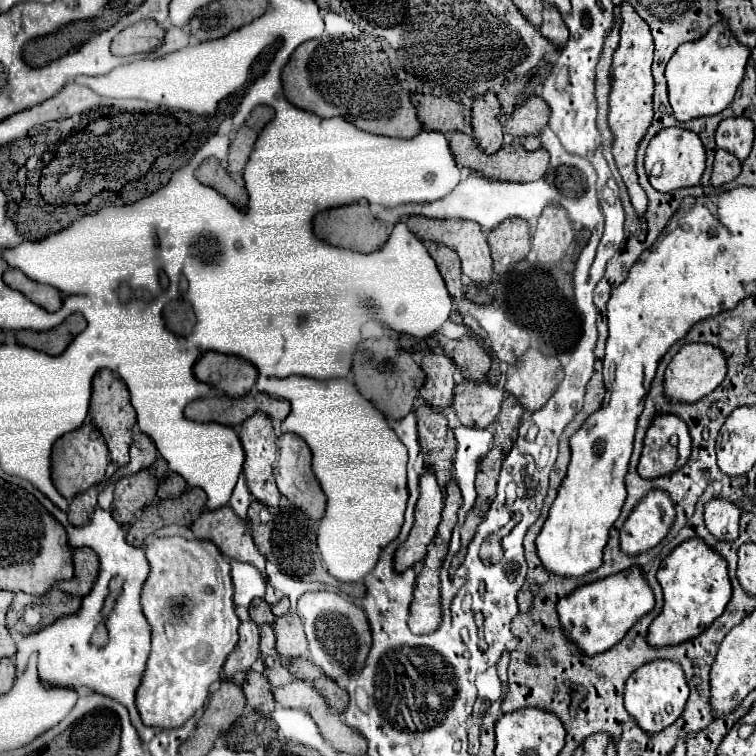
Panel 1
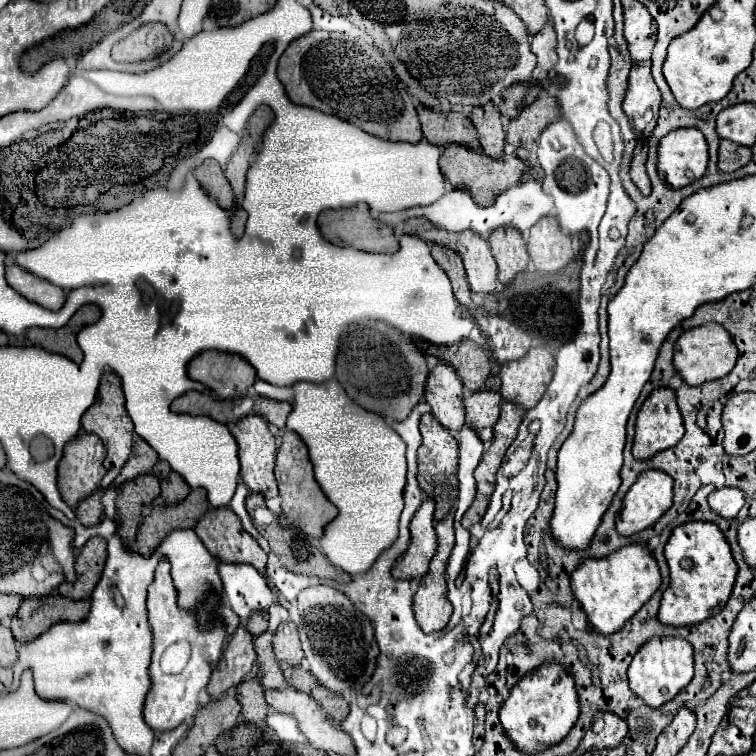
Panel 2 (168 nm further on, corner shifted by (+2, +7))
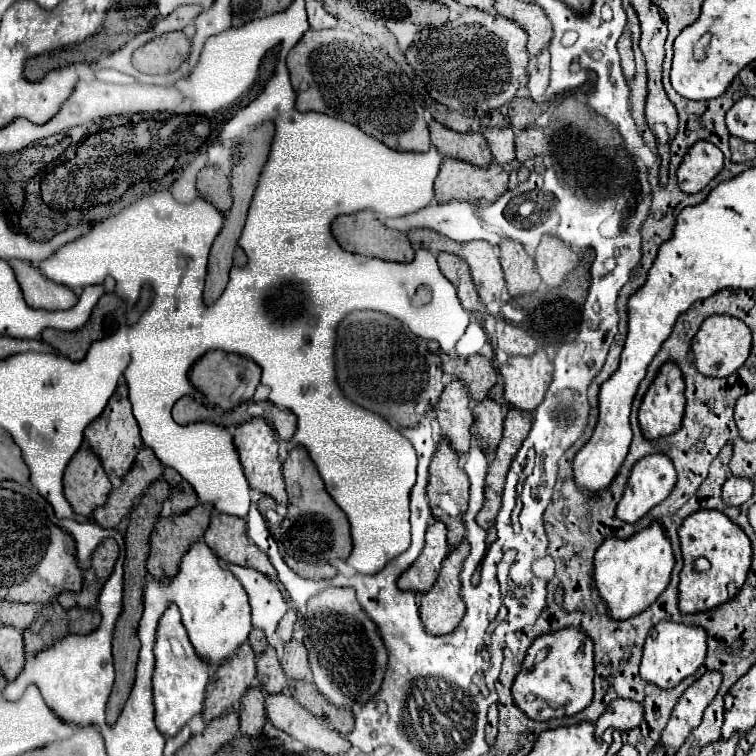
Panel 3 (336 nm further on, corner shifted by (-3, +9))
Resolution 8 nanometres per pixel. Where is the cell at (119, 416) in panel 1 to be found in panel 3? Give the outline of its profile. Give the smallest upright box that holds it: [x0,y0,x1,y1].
[85,380,143,478]

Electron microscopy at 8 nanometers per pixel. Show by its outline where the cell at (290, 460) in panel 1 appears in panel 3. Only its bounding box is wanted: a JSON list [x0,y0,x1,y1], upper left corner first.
[281,446,351,562]

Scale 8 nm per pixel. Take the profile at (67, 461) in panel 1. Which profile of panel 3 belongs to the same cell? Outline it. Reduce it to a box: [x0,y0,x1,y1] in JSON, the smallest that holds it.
[63,446,111,518]

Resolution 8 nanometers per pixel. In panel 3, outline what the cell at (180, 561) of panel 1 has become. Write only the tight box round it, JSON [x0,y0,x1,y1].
[153,604,209,736]

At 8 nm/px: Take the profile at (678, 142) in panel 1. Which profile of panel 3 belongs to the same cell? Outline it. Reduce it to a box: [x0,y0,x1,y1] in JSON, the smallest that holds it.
[679,140,723,194]

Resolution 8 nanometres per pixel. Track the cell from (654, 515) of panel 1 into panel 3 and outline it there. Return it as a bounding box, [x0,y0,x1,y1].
[617,454,677,524]

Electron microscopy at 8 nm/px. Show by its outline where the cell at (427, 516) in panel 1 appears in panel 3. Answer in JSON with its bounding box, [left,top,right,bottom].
[397,520,449,592]

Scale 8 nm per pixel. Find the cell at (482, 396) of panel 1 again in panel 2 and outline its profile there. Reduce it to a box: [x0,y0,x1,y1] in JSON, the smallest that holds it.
[464,390,502,442]

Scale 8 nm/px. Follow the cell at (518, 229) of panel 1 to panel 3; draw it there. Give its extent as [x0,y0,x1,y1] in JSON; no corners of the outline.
[499,240,539,296]

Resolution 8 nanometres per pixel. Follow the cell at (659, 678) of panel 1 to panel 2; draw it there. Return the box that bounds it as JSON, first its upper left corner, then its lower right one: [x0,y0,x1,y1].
[628,636,694,708]

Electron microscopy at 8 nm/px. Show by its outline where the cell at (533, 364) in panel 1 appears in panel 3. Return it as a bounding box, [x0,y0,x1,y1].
[501,348,553,410]

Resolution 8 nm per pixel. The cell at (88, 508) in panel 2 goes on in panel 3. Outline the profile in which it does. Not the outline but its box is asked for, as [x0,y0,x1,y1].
[91,448,163,528]

